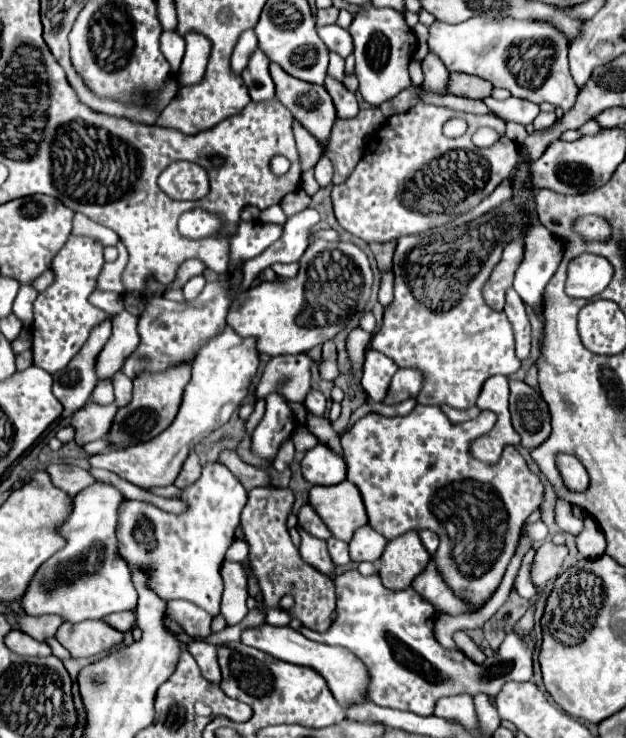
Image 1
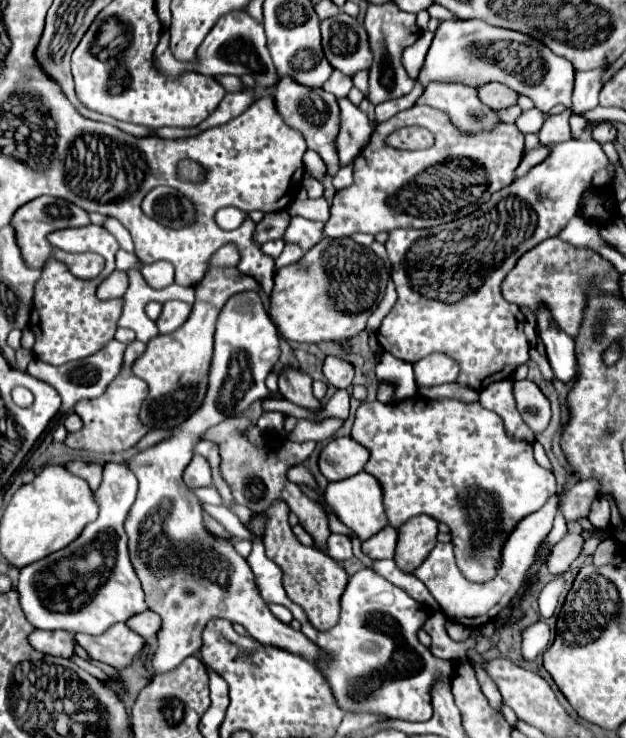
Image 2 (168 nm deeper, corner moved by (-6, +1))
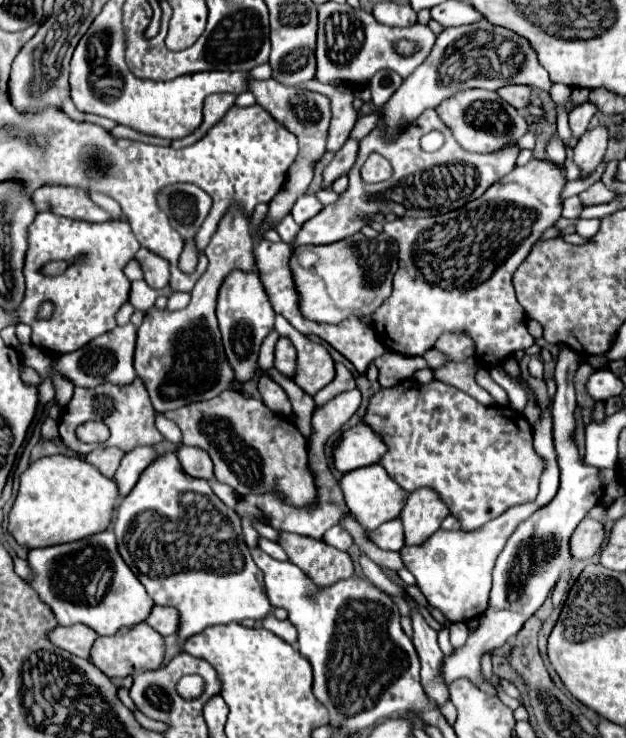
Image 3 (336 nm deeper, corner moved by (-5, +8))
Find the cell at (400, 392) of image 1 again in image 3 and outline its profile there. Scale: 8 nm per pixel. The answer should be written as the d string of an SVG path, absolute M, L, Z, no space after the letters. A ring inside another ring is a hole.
M445 332L443 336L439 336L435 348L445 352L449 360L455 362L467 360L475 354L475 344L471 344L471 336L467 336L467 332Z

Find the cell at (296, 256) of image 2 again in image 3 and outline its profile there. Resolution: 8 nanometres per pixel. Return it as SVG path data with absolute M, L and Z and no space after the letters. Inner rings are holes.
M287 214L283 220L279 220L279 224L275 226L275 230L277 230L277 234L281 236L281 240L283 240L283 242L291 244L291 242L293 242L293 238L295 238L295 234L299 232L299 226L295 224L293 216L291 216L291 214Z

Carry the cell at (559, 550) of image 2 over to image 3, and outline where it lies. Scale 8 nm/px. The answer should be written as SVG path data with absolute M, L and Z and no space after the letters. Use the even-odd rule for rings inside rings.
M585 518L571 536L571 554L575 560L591 558L601 550L605 542L605 526L599 520Z

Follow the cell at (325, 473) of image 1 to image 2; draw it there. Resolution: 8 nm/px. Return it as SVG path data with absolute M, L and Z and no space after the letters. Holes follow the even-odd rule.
M352 437L332 439L318 457L320 473L328 481L342 481L348 479L364 469L368 461L368 451L358 445Z

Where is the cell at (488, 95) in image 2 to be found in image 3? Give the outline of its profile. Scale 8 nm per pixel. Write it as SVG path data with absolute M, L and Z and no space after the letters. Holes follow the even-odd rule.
M503 86L497 90L497 94L503 100L507 100L513 108L519 108L519 110L531 104L531 92L533 90L527 86Z

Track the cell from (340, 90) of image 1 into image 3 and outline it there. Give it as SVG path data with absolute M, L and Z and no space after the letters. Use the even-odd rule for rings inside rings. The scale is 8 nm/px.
M347 140L345 146L335 154L331 164L325 166L325 170L323 170L323 188L325 190L331 188L331 184L337 180L337 176L349 174L349 170L355 164L355 158L357 158L357 148L359 148L359 142Z

